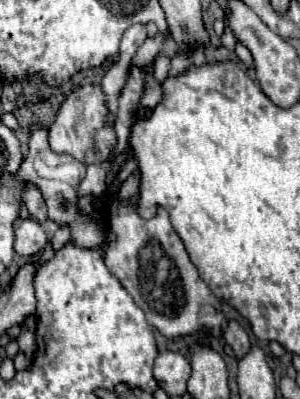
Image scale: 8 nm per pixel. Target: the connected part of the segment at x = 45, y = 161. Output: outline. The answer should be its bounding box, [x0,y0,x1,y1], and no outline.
[18,124,106,252]

